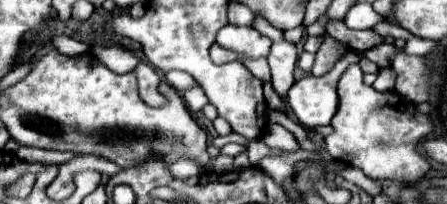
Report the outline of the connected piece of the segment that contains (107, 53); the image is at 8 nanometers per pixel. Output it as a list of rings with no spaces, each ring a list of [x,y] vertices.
[[[92,47],[92,53],[96,59],[100,59],[100,63],[104,63],[110,71],[114,73],[130,73],[134,71],[134,65],[140,61],[140,57],[134,51],[128,51],[124,47]]]

